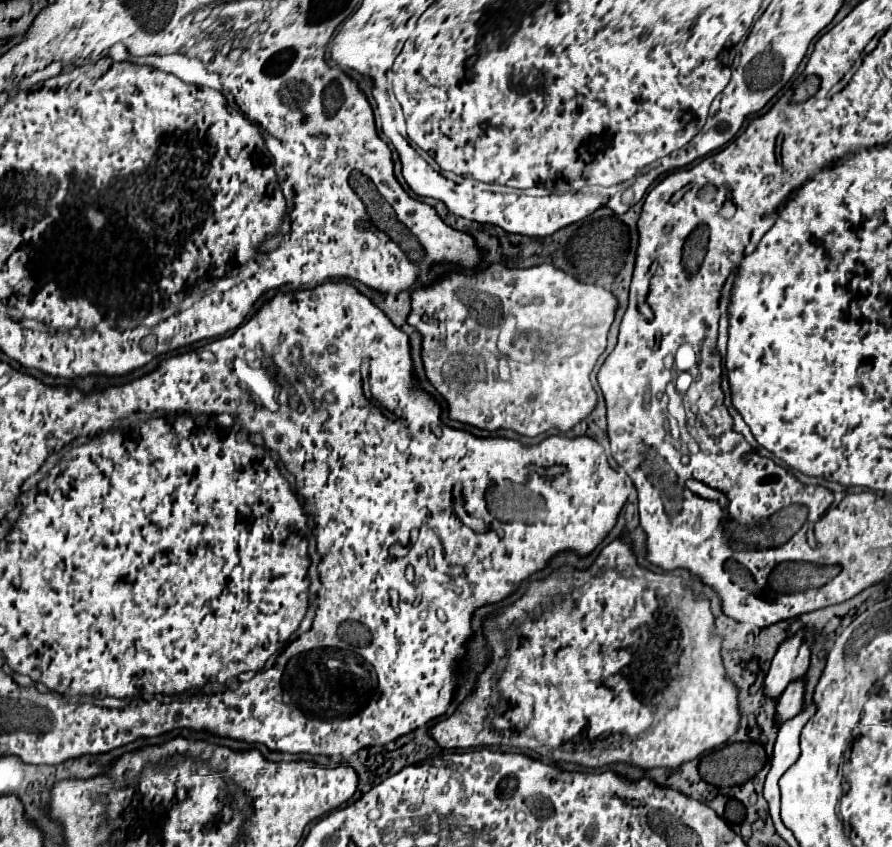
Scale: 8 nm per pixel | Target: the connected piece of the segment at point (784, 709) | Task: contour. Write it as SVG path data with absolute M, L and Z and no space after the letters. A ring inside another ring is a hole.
M796 680L792 682L782 696L778 698L776 704L776 714L774 714L774 724L780 728L786 720L794 718L802 710L802 696L804 696L804 682Z

